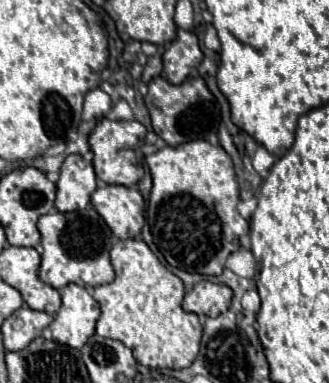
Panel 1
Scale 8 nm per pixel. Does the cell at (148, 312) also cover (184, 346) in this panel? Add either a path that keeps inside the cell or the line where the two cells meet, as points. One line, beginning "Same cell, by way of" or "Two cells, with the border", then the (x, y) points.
Same cell, by way of (176, 336)

